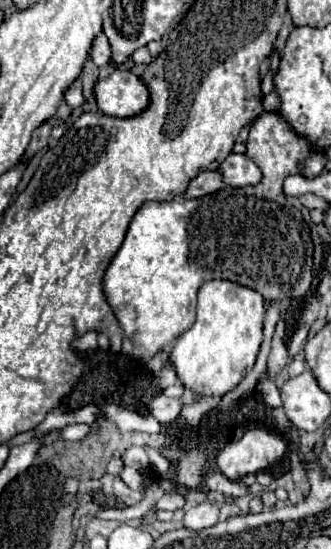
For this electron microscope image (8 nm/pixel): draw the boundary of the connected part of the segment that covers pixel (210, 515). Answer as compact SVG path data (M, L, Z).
M209 501L187 507L185 515L183 515L183 525L191 531L213 527L217 521L219 521L219 507L209 503Z

